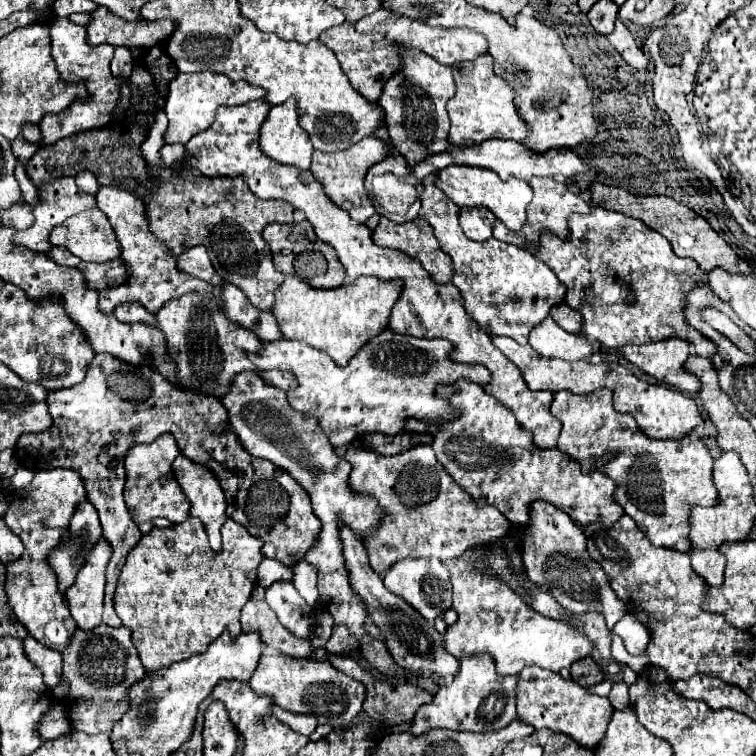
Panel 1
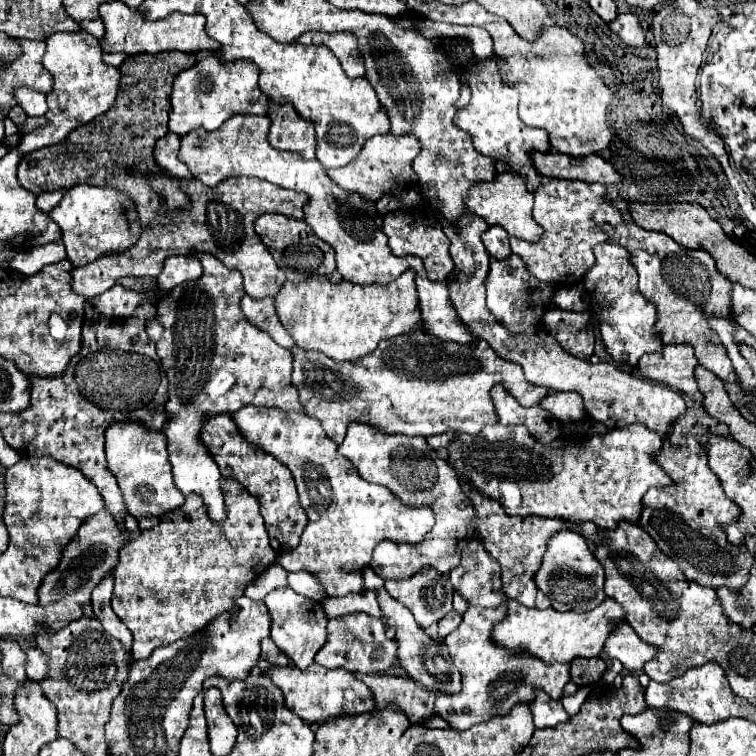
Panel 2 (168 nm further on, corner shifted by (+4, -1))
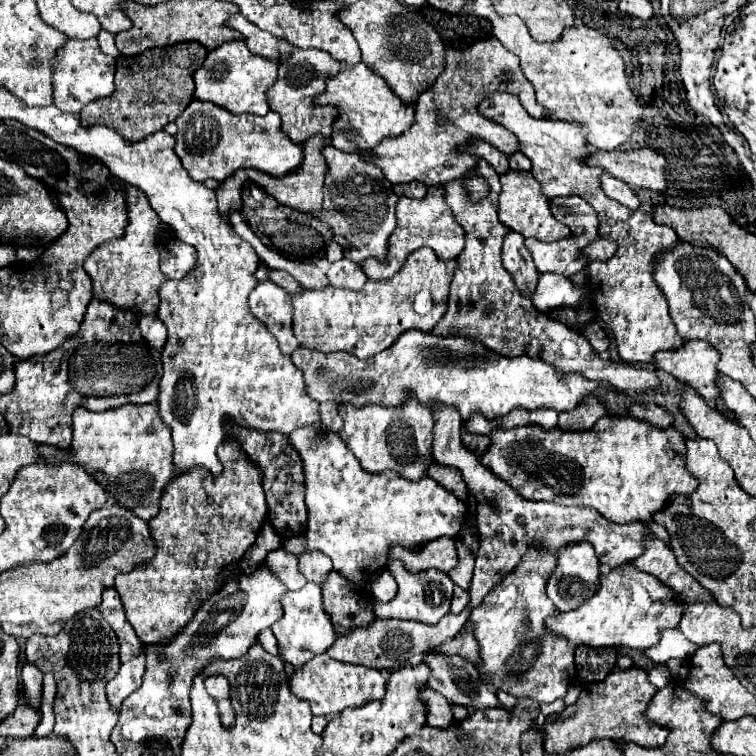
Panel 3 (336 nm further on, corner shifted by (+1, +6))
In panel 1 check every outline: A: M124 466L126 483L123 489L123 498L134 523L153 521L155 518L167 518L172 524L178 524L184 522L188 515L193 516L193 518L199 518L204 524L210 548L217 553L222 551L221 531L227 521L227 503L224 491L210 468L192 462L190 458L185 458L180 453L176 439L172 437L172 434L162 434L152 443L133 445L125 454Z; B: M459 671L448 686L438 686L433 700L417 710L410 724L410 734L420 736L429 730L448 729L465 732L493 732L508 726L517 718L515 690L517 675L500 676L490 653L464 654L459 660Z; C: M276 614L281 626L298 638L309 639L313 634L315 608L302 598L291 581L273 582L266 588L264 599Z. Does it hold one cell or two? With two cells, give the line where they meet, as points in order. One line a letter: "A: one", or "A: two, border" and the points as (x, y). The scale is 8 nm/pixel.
A: two, border (179, 452), (171, 463), (172, 476), (190, 506), (189, 514)
B: one
C: one

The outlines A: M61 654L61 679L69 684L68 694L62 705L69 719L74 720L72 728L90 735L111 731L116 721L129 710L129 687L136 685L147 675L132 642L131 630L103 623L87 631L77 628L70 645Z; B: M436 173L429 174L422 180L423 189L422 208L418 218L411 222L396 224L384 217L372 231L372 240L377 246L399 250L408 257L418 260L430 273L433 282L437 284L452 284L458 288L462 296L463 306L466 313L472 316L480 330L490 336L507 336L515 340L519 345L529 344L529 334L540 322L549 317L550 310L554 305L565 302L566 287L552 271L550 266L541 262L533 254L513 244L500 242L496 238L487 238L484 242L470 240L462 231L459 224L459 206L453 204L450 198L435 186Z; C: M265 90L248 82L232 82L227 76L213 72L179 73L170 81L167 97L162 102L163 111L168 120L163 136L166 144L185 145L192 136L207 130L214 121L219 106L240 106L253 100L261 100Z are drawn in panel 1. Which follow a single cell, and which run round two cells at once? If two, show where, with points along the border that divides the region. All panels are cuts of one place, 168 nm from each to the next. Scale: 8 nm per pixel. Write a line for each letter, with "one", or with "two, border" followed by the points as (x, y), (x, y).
A: one
B: two, border (418, 217), (421, 217), (431, 227), (440, 248), (451, 260), (453, 269), (451, 280)
C: one

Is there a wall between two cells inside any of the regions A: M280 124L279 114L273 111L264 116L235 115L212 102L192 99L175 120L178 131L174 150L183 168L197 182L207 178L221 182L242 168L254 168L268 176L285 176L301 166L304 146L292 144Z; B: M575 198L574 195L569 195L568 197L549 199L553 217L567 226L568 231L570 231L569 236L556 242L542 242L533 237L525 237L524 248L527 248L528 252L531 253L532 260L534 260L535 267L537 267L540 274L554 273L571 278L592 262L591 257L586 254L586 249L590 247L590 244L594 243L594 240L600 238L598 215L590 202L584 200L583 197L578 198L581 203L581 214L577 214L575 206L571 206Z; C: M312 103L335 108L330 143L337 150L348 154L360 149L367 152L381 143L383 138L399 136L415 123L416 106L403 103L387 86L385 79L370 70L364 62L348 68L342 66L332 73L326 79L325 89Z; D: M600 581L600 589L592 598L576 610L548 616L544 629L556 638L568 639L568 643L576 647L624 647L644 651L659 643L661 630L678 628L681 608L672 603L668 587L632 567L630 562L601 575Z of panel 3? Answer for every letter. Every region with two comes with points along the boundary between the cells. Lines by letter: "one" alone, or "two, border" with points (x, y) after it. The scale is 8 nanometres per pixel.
A: one
B: one
C: one
D: one

